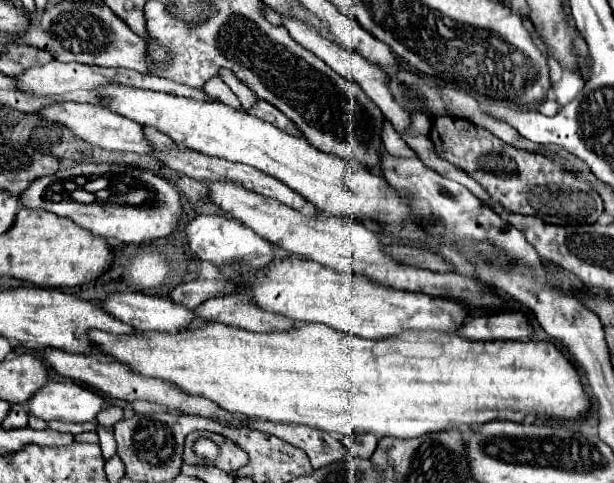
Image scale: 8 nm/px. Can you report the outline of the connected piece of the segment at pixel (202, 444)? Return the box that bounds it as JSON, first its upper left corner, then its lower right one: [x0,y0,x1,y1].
[195,439,219,459]

